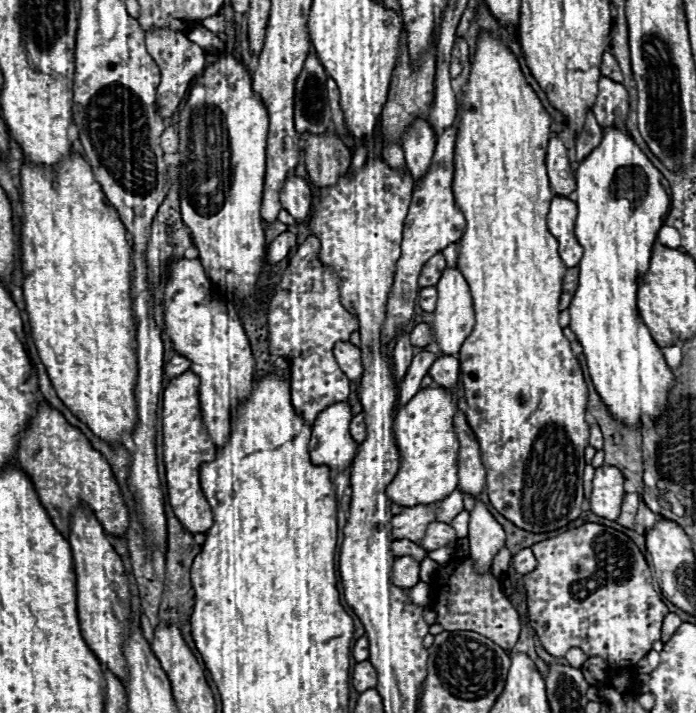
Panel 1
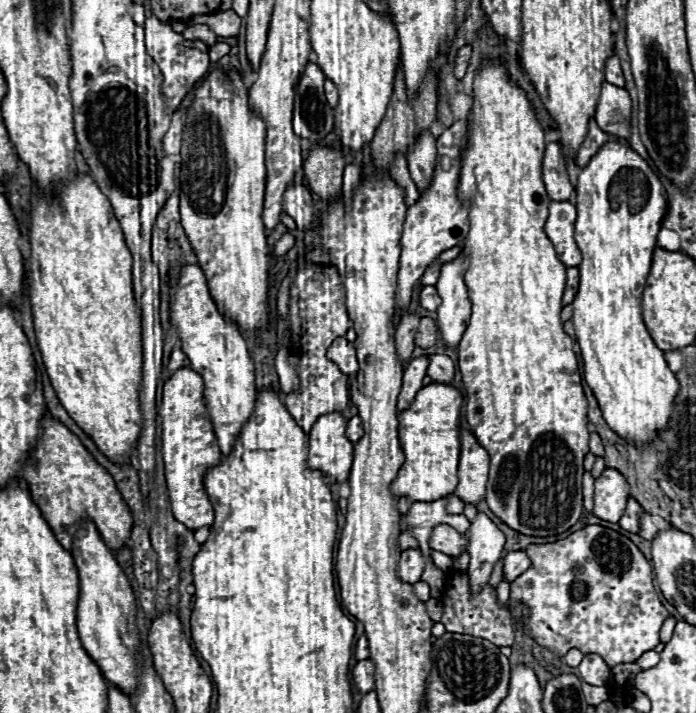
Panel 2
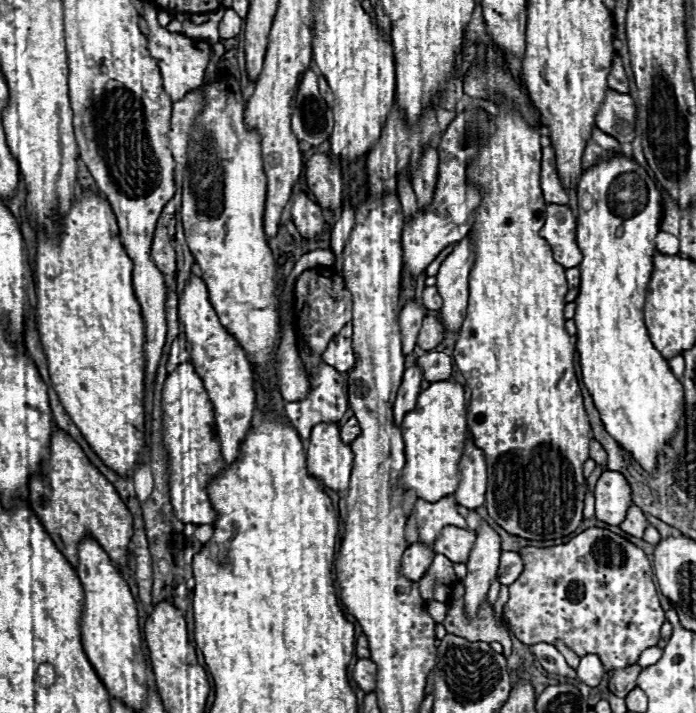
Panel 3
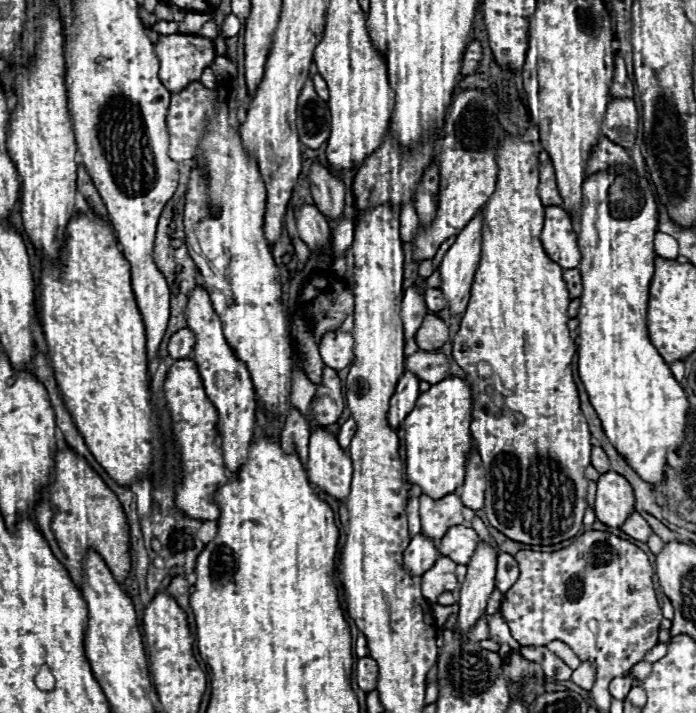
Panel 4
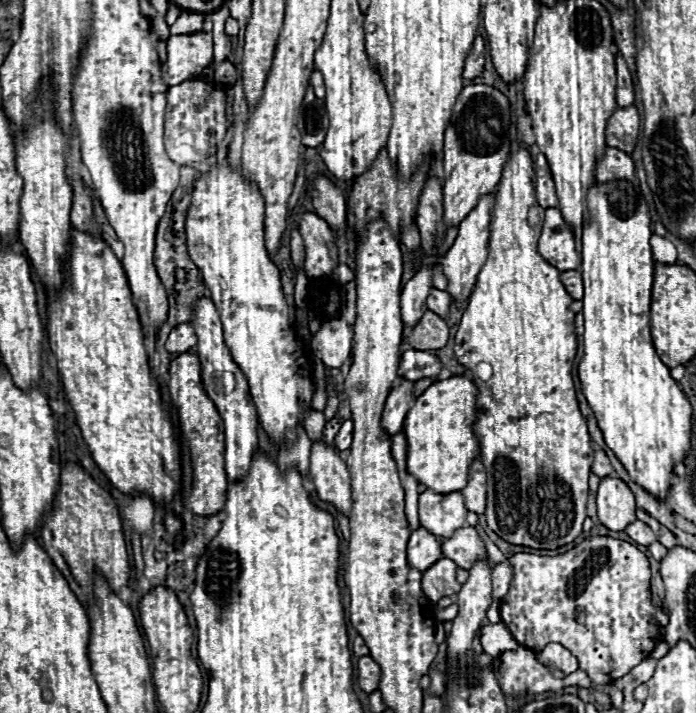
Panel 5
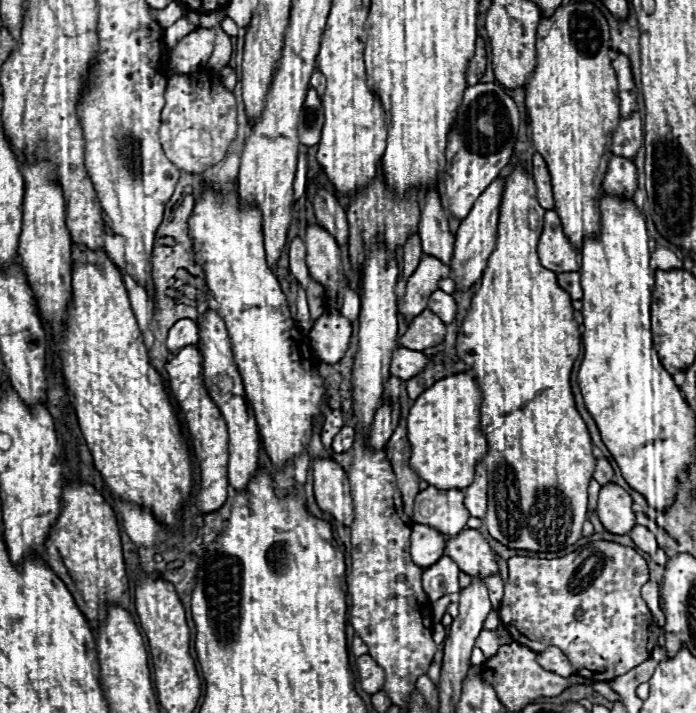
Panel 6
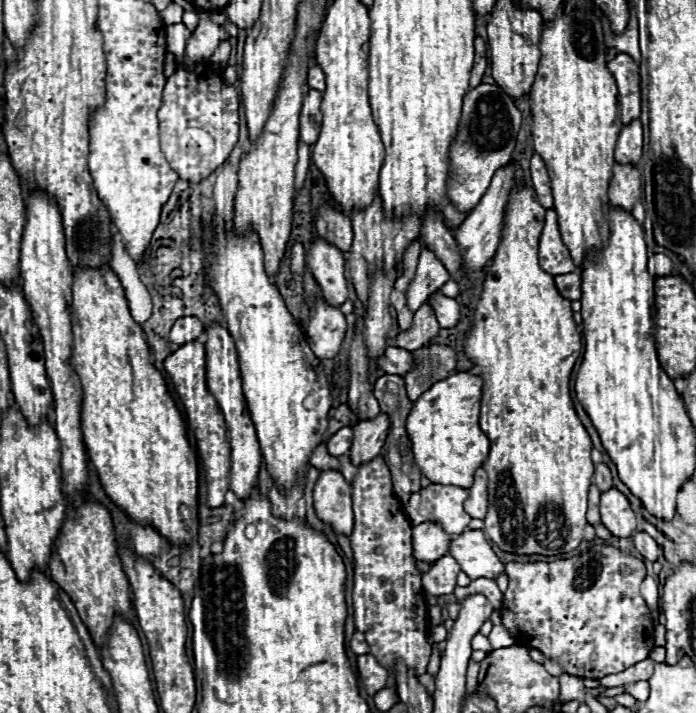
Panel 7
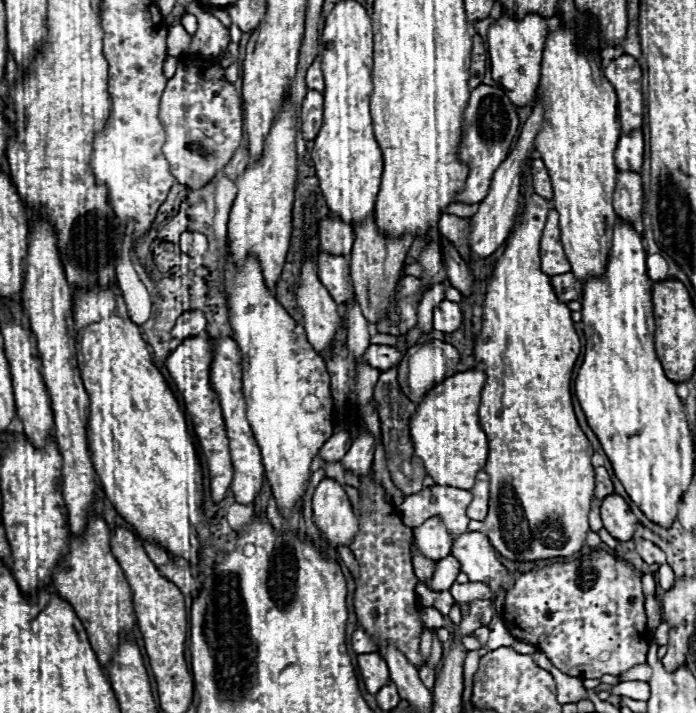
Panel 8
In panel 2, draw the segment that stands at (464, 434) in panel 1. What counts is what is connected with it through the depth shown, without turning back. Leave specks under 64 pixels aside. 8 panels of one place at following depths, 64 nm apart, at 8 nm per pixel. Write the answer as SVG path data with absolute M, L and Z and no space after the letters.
M460 426L460 444L462 444L458 466L460 482L454 494L460 496L462 502L478 504L486 494L488 454L466 426Z

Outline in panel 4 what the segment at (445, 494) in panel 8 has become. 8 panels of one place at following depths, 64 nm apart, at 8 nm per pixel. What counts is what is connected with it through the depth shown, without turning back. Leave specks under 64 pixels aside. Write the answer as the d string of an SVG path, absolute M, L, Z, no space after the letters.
M448 494L440 500L420 496L420 522L422 534L432 540L440 540L450 526L462 525L462 502L458 494Z

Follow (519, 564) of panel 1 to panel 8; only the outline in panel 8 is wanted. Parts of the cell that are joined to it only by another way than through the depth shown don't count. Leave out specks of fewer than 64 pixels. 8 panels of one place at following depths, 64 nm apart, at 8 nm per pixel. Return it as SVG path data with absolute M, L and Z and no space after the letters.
M454 582L452 588L450 588L450 594L454 596L456 602L464 602L464 604L477 599L492 601L496 599L496 594L484 582L468 582L468 584Z

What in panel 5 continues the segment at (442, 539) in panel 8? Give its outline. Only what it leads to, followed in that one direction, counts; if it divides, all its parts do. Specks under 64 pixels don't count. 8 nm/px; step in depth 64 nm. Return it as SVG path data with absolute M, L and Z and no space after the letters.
M424 528L414 530L408 542L408 564L424 572L440 558L442 558L440 540L432 538L432 534L428 534L428 530Z

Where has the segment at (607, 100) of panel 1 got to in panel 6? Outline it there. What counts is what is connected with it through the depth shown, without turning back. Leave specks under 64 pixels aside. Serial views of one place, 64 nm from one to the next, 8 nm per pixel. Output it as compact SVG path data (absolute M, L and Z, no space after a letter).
M632 112L628 118L620 118L618 126L612 132L612 152L624 154L624 158L634 158L642 144L642 120L638 112Z

